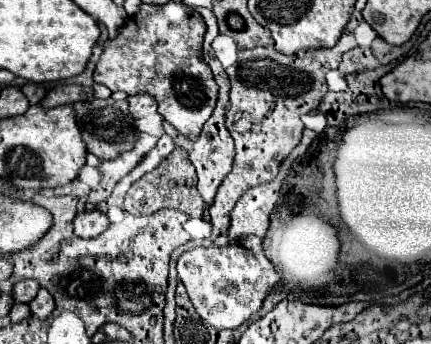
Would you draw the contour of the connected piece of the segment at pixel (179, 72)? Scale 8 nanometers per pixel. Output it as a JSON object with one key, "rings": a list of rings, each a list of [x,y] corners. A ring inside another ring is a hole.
{"rings":[[[166,2],[162,6],[142,4],[140,12],[128,18],[118,36],[104,48],[94,70],[94,82],[108,86],[112,92],[122,90],[128,96],[136,92],[150,94],[158,102],[158,114],[178,132],[196,140],[218,98],[212,70],[202,58],[204,32],[202,16],[182,2]]]}

